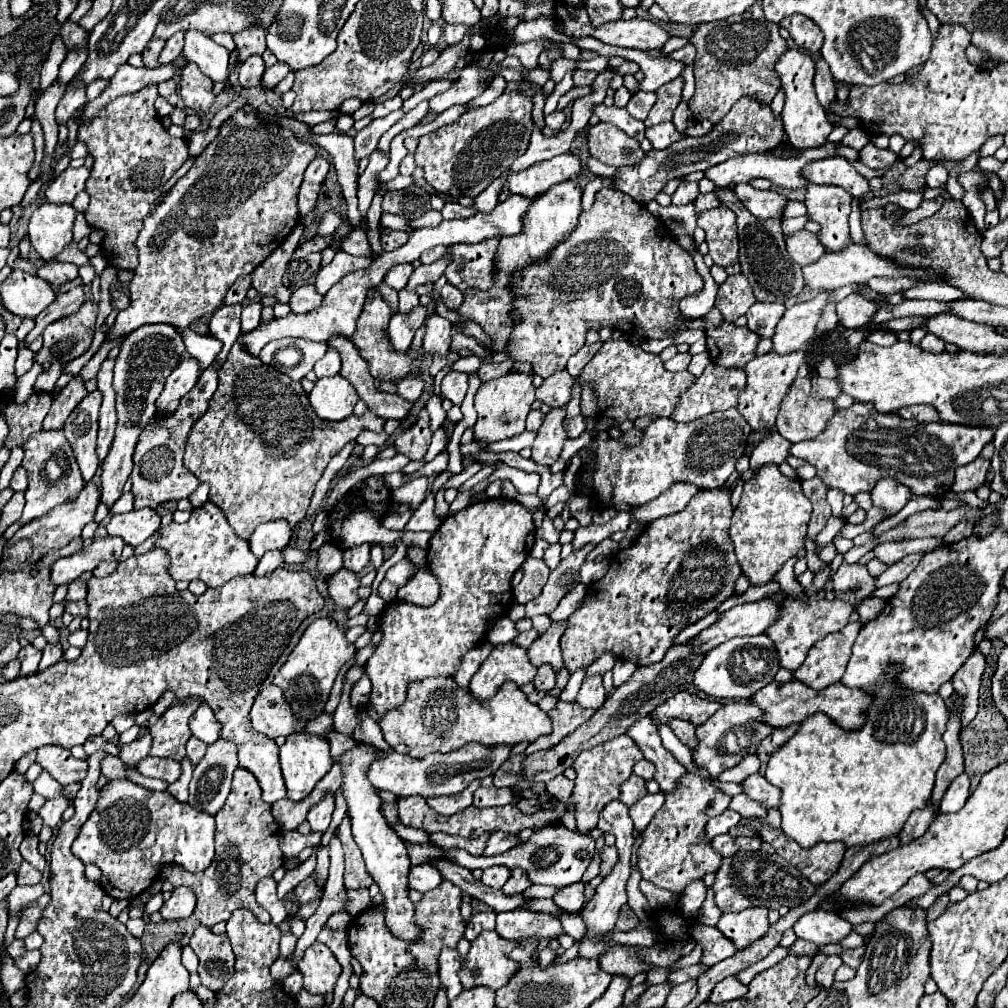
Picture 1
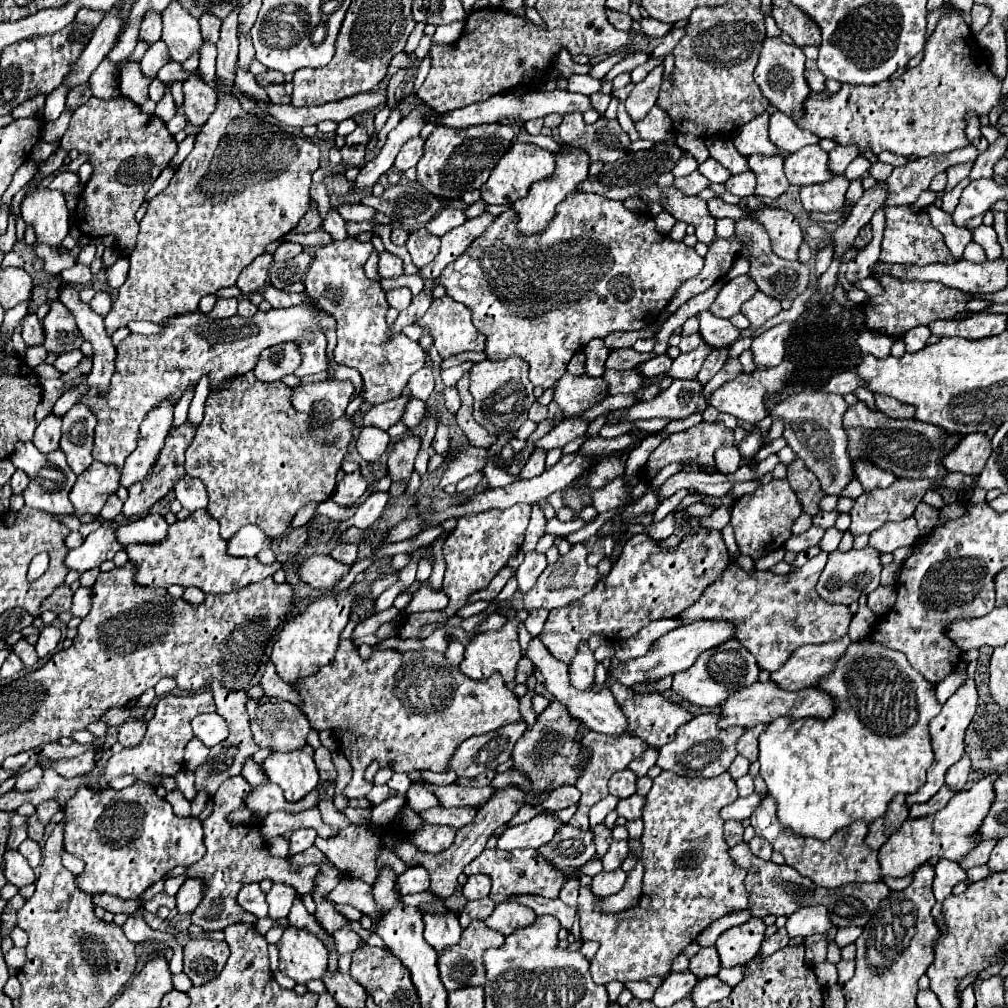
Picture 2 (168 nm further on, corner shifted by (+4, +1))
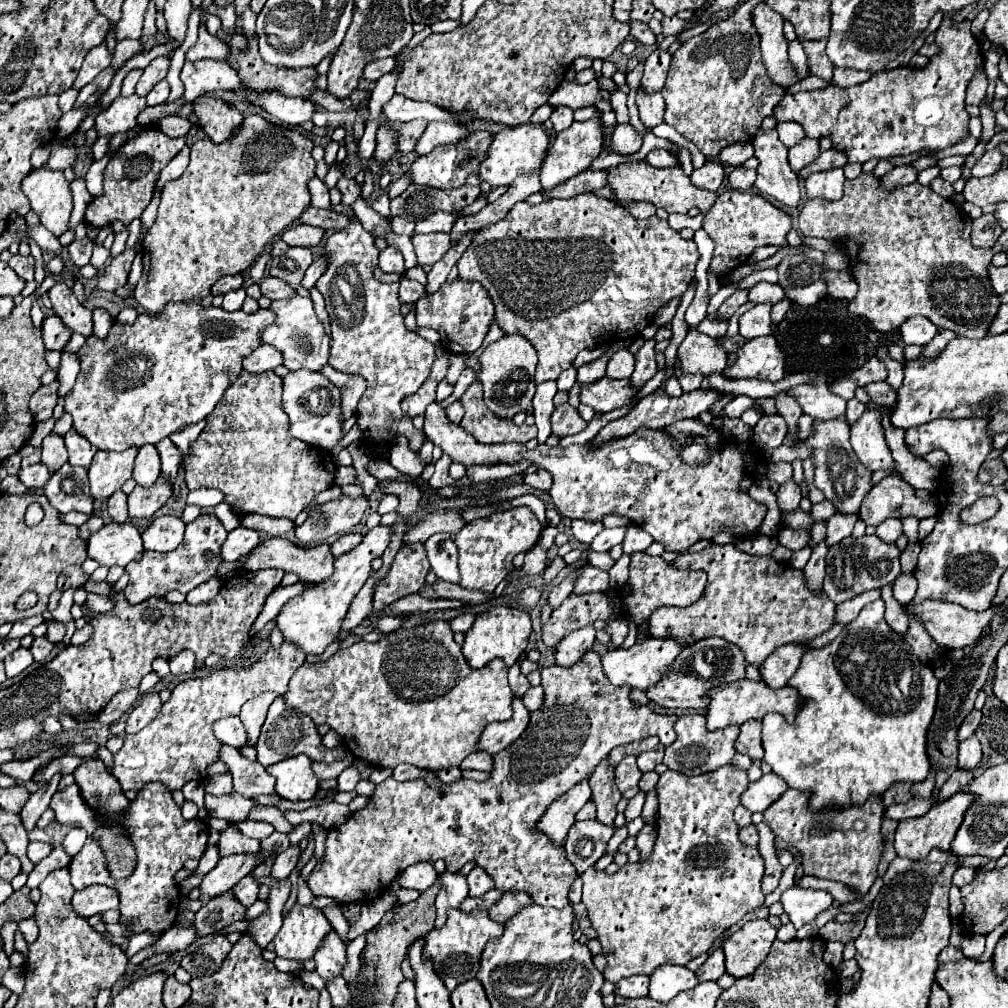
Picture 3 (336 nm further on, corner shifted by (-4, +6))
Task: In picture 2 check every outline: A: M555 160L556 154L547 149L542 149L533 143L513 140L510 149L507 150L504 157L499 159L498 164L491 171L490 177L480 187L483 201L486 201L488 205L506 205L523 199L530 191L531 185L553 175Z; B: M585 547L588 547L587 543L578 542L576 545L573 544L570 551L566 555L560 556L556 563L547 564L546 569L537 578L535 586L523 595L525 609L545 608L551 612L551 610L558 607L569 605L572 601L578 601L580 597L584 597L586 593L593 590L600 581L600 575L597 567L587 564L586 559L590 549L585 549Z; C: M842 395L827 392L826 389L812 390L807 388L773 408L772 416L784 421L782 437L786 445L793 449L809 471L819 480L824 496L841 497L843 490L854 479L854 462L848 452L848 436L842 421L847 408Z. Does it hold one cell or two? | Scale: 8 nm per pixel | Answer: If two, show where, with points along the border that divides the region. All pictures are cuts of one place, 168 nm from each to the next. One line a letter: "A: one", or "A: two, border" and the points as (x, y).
A: one
B: one
C: one

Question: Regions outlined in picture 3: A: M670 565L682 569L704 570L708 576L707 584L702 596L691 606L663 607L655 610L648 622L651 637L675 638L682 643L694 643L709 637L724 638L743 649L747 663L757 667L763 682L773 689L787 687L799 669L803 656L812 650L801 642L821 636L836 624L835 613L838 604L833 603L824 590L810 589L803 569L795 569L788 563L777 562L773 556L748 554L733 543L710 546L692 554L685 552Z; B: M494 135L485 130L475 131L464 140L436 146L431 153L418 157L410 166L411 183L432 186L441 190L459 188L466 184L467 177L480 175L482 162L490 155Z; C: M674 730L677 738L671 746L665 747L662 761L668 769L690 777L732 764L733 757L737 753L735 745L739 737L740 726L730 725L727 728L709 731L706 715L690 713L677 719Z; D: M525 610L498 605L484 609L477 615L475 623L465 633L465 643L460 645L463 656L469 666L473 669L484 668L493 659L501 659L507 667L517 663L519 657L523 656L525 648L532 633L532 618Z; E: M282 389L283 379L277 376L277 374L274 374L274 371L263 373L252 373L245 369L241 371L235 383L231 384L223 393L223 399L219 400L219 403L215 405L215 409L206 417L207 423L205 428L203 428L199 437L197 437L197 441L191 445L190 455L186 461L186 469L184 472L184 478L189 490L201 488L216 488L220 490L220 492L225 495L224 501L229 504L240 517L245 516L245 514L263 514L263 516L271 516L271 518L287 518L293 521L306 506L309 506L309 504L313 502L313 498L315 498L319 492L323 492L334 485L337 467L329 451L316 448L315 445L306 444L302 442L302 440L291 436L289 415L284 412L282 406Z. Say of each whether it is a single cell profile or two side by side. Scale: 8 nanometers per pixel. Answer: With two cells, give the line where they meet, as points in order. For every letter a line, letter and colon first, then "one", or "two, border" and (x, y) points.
A: two, border (800, 643), (790, 642), (777, 647), (757, 667)
B: one
C: one
D: one
E: one

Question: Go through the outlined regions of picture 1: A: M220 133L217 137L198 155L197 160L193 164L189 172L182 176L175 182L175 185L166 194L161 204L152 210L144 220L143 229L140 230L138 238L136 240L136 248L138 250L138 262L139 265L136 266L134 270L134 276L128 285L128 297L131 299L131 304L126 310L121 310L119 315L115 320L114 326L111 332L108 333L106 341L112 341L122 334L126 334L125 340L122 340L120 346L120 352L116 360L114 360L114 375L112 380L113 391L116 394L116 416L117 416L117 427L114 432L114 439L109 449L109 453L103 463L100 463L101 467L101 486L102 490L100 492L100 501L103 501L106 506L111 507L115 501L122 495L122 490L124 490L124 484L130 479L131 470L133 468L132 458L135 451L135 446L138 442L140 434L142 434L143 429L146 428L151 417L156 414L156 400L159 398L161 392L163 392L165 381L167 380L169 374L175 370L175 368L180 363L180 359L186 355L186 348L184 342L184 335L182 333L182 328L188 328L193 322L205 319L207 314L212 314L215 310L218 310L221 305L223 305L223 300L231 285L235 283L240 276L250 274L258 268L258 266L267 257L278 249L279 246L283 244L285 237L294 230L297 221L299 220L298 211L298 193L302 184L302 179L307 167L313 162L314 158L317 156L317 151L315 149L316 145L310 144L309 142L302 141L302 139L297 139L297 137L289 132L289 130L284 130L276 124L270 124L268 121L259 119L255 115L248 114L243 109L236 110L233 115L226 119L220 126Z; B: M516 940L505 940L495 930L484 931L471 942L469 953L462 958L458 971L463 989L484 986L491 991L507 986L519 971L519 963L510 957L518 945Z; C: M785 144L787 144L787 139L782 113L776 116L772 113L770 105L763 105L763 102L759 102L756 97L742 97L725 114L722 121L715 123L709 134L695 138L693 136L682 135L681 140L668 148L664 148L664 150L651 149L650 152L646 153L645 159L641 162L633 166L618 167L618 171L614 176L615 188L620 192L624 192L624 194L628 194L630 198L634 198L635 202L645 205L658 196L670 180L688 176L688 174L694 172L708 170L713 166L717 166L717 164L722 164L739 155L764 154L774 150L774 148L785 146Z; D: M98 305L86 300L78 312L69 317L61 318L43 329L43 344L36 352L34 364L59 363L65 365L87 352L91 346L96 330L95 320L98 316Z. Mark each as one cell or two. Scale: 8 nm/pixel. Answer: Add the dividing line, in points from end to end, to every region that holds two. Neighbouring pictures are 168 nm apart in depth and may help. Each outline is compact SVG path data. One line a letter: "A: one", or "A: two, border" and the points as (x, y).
A: two, border (180, 330), (170, 323), (147, 323), (134, 329), (127, 335)
B: one
C: one
D: one

